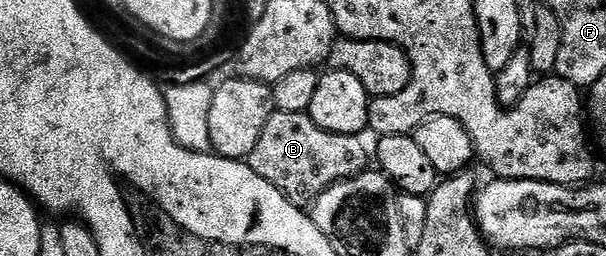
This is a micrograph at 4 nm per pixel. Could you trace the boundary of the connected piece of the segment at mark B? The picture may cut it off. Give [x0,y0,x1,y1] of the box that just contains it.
[246,110,370,209]

